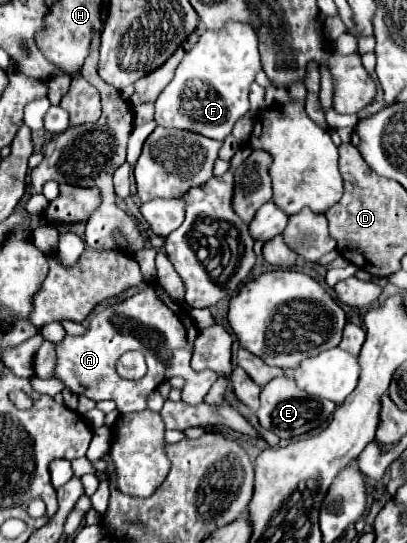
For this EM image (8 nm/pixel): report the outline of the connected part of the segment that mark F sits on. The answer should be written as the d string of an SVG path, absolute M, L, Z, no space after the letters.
M228 22L224 32L202 32L198 42L180 60L172 82L156 100L154 122L164 128L178 128L224 140L238 118L250 110L248 92L256 74L262 70L258 38L250 24Z

